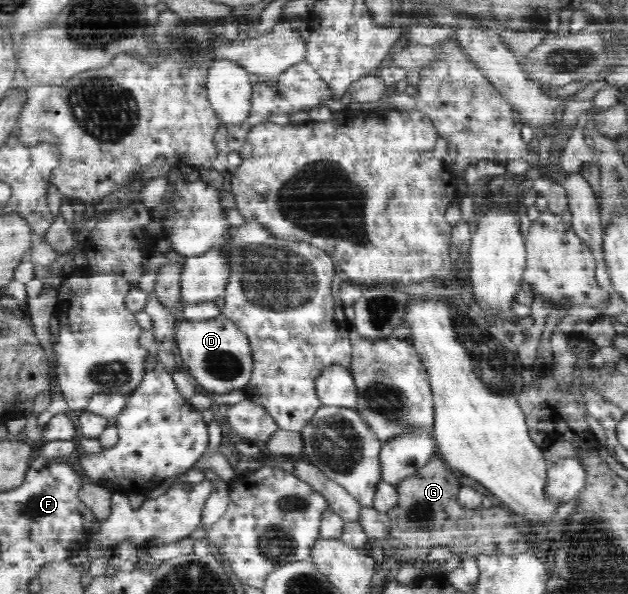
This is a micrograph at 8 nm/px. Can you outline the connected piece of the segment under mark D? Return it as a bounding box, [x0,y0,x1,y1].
[175,313,253,395]

